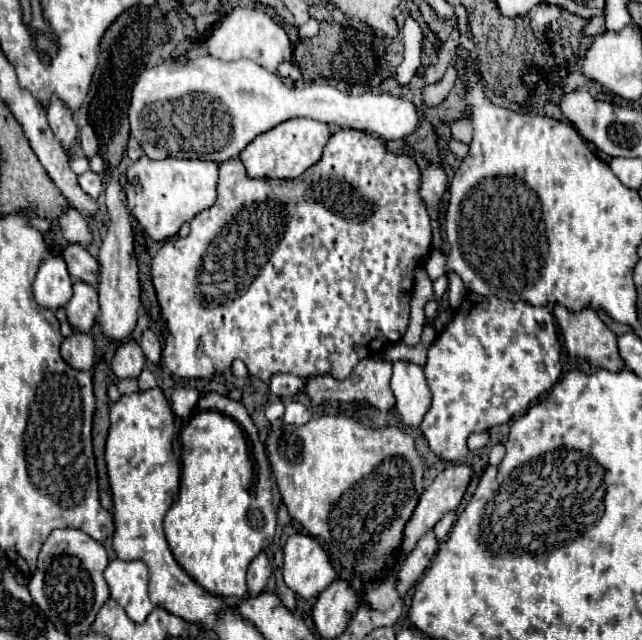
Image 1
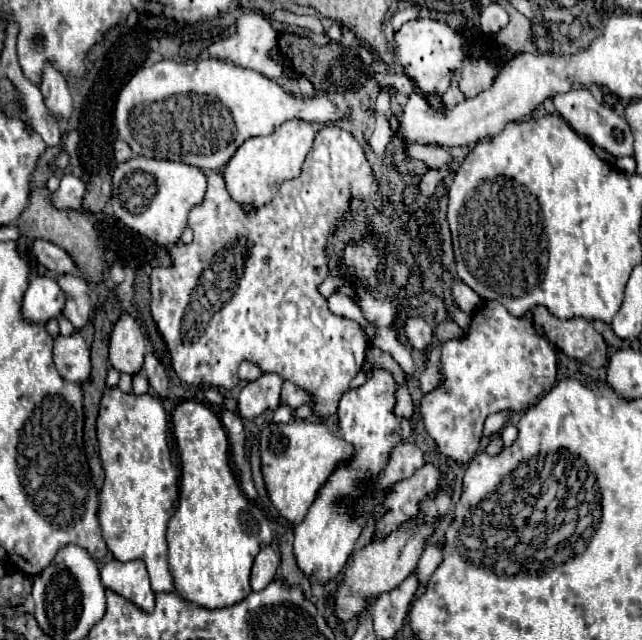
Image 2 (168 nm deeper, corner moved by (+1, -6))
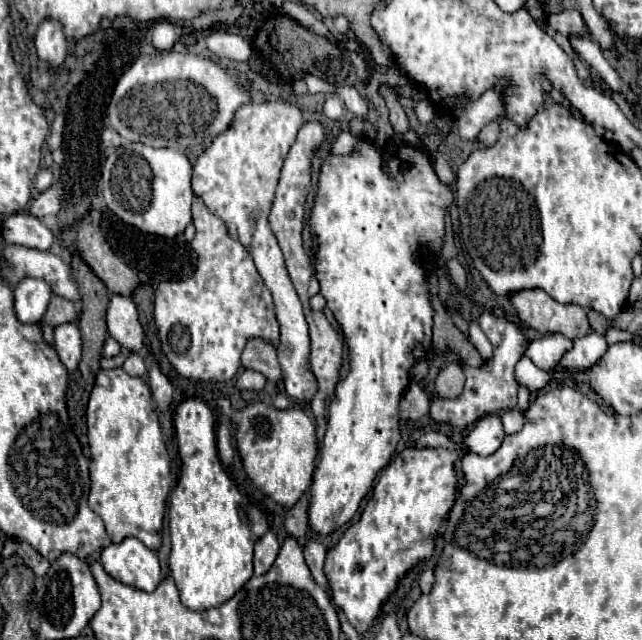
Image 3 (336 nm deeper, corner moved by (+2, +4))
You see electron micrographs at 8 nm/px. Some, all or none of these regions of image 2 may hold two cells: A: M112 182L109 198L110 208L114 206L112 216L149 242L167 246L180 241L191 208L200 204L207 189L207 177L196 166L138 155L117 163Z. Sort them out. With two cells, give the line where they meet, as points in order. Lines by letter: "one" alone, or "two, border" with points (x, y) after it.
A: one

